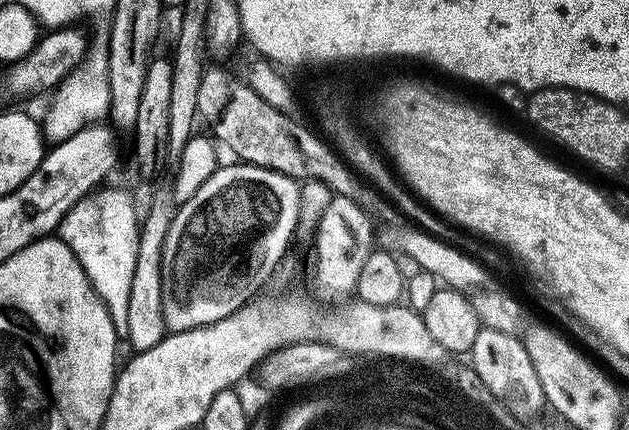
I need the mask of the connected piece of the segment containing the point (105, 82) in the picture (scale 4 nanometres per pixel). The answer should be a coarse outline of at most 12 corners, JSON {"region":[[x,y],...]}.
{"region":[[88,51],[58,81],[42,117],[69,139],[111,110],[106,51]]}

